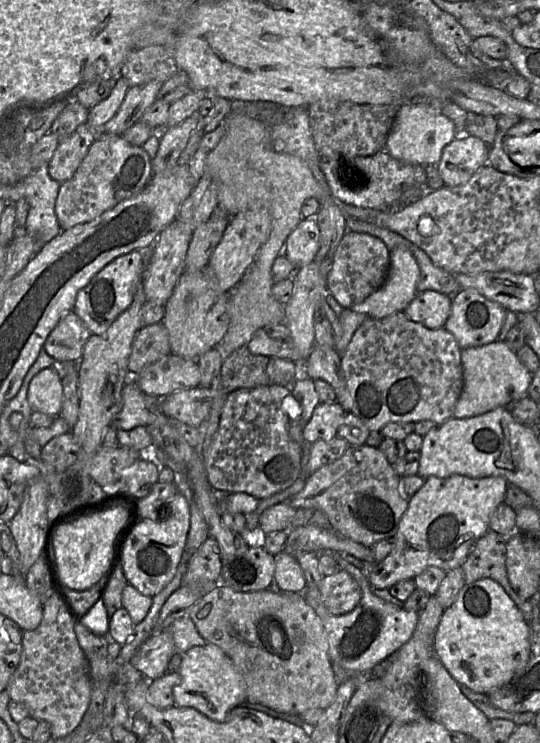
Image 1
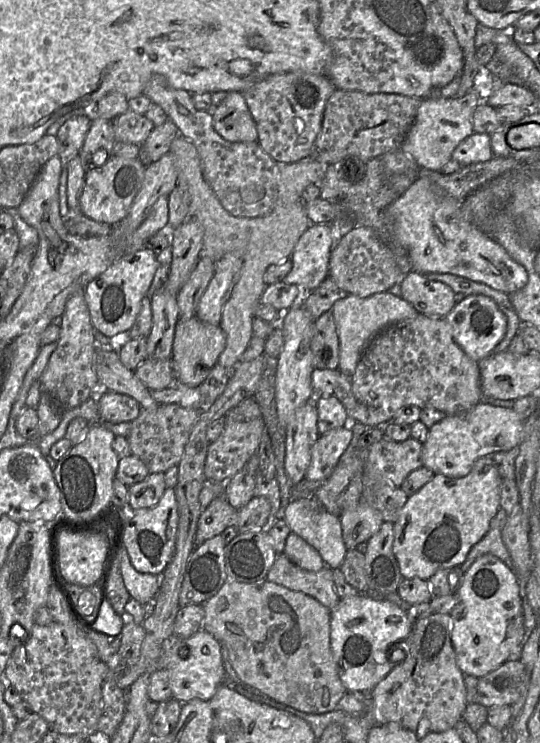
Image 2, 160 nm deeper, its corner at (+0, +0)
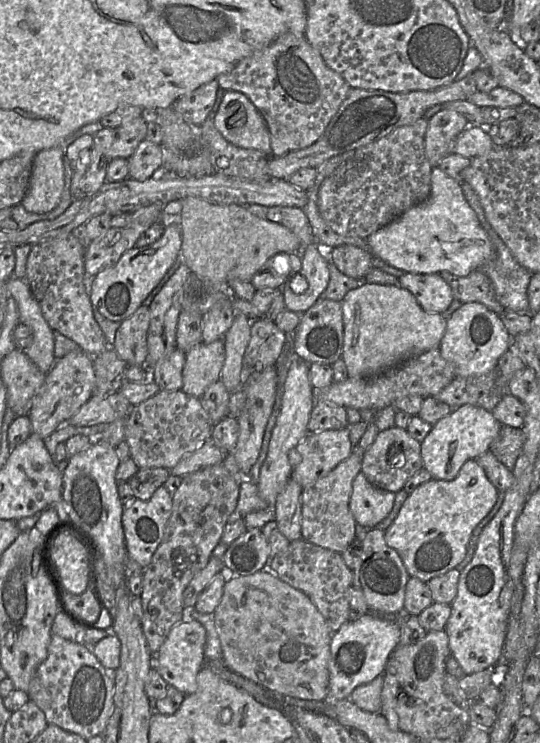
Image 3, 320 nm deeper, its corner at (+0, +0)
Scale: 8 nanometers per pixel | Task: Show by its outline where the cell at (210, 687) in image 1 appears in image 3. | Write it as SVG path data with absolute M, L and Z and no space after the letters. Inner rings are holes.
M185 617L183 621L171 628L166 640L154 657L153 667L170 686L185 695L193 694L198 688L197 674L205 665L205 642L206 630L204 626L195 619Z

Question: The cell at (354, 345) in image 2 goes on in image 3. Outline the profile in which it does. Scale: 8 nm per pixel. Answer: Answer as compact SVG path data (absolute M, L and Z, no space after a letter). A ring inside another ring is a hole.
M362 283L341 301L344 360L349 378L377 375L409 358L439 348L447 320L421 308L414 296L400 285Z

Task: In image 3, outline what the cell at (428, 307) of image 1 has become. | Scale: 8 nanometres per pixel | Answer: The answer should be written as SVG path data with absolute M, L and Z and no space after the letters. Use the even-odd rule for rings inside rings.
M404 273L398 285L408 290L429 313L442 314L454 300L450 286L439 273Z

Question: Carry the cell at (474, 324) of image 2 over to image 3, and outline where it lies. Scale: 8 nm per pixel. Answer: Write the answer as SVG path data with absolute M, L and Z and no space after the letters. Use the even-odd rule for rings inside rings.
M472 302L463 304L448 318L439 349L442 357L453 365L457 377L466 378L493 371L511 341L499 315L483 304Z

